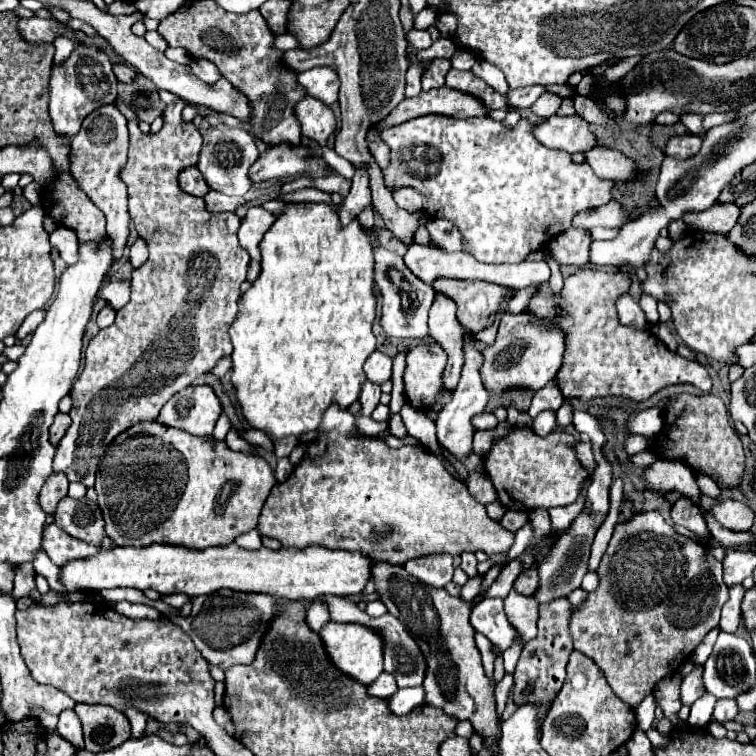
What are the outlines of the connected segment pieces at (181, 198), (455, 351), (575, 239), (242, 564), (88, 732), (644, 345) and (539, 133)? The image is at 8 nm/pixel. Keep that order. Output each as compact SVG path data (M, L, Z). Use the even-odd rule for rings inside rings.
M182 102L166 108L166 120L158 134L144 134L138 130L138 122L128 122L130 152L128 164L122 170L122 180L128 186L130 218L140 238L148 242L150 258L132 272L130 302L116 312L114 324L100 330L86 348L84 370L70 390L72 426L56 446L54 456L56 472L64 472L70 482L82 482L88 488L94 486L96 468L106 446L120 432L142 420L154 420L176 392L208 374L216 362L232 350L228 328L238 312L236 300L240 298L240 284L246 280L250 258L236 238L240 218L232 212L208 212L202 198L190 196L178 186L180 170L196 166L202 146L198 128L182 120L182 108Z
M438 294L434 296L434 304L430 308L430 338L442 344L442 348L448 354L448 366L444 370L444 386L448 390L454 390L460 378L464 352L462 352L462 326L456 318L456 304L452 298Z
M568 228L560 234L556 234L548 244L548 256L546 252L536 251L526 257L526 261L554 260L558 264L570 264L570 266L586 266L590 262L590 232L584 228Z
M150 544L144 548L132 548L132 546L112 546L110 550L100 548L98 554L90 558L80 558L74 562L68 562L60 568L60 582L66 586L68 592L96 592L102 588L136 588L136 590L158 590L160 594L188 594L188 596L200 596L200 594L212 594L214 590L236 590L236 592L262 592L270 594L280 600L314 600L324 594L360 594L364 584L370 578L370 566L372 560L366 558L360 552L346 552L346 550L328 550L324 546L308 546L306 550L296 548L280 548L280 550L244 550L236 544L228 546L214 546L204 550L190 550L186 546L170 546L170 544Z
M76 704L74 712L78 714L82 728L84 728L84 748L90 752L104 752L110 748L120 746L130 738L130 722L126 716L120 714L120 710L112 706L102 706L102 704Z
M582 268L564 282L564 296L552 296L548 286L542 286L542 290L526 306L526 310L534 312L538 318L554 318L554 322L566 332L566 354L562 368L556 374L558 388L564 398L590 400L594 396L612 394L640 402L660 388L678 382L694 384L702 392L710 390L710 376L704 366L668 350L666 344L656 340L652 332L640 332L618 322L616 300L630 290L632 280L628 272ZM558 308L566 310L564 318L558 316Z
M578 114L568 116L568 118L562 118L562 116L546 118L546 122L536 124L534 136L544 146L566 150L568 154L586 152L600 146L598 138L588 130L588 122L580 118Z

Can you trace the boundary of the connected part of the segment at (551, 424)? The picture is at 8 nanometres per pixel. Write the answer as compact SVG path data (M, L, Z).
M543 411L532 420L534 430L538 430L540 436L546 436L556 427L556 417L553 411Z

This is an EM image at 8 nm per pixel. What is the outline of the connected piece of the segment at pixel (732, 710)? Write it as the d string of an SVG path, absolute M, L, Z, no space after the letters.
M718 700L716 708L714 708L714 718L718 722L726 722L726 720L736 720L740 708L734 700Z

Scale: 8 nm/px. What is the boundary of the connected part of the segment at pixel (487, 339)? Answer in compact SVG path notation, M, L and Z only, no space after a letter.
M500 312L496 314L496 318L494 321L494 324L492 326L489 326L488 328L485 328L481 332L474 332L474 338L478 341L482 341L484 343L487 343L489 345L494 344L497 336L498 326L500 323Z

